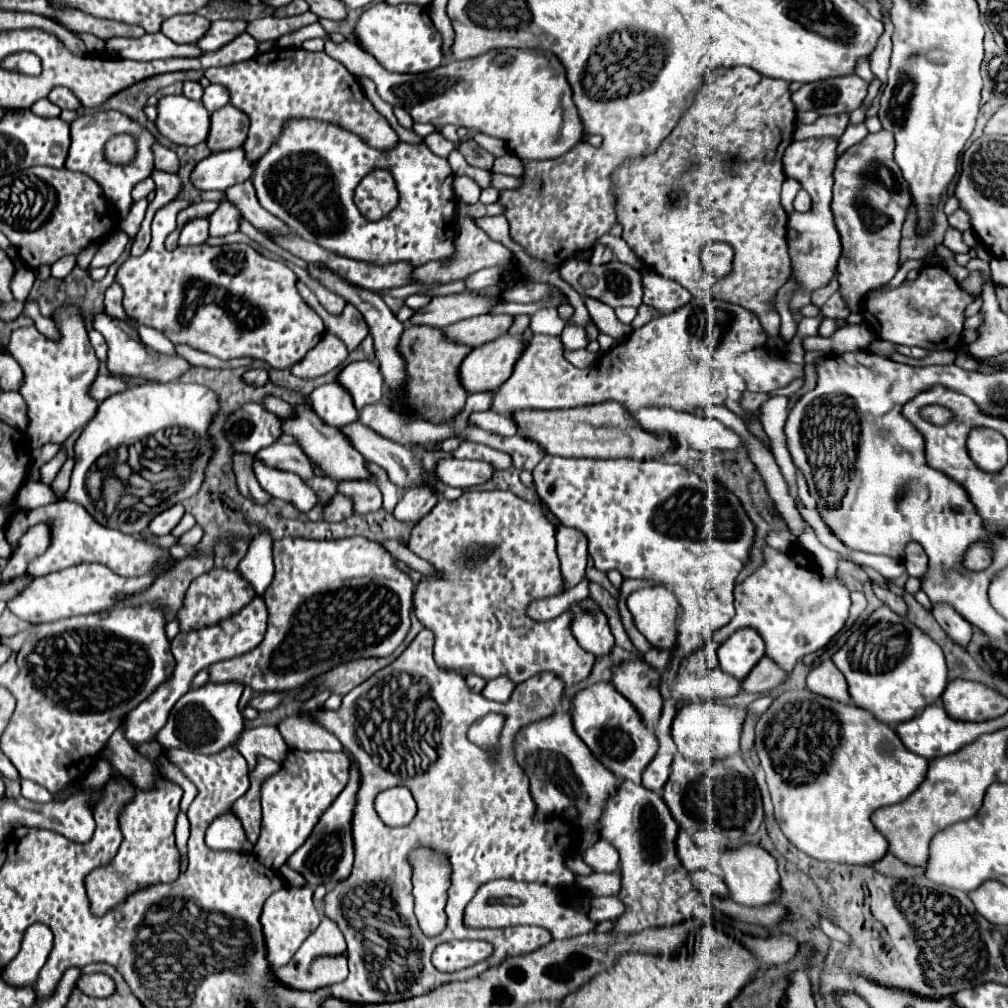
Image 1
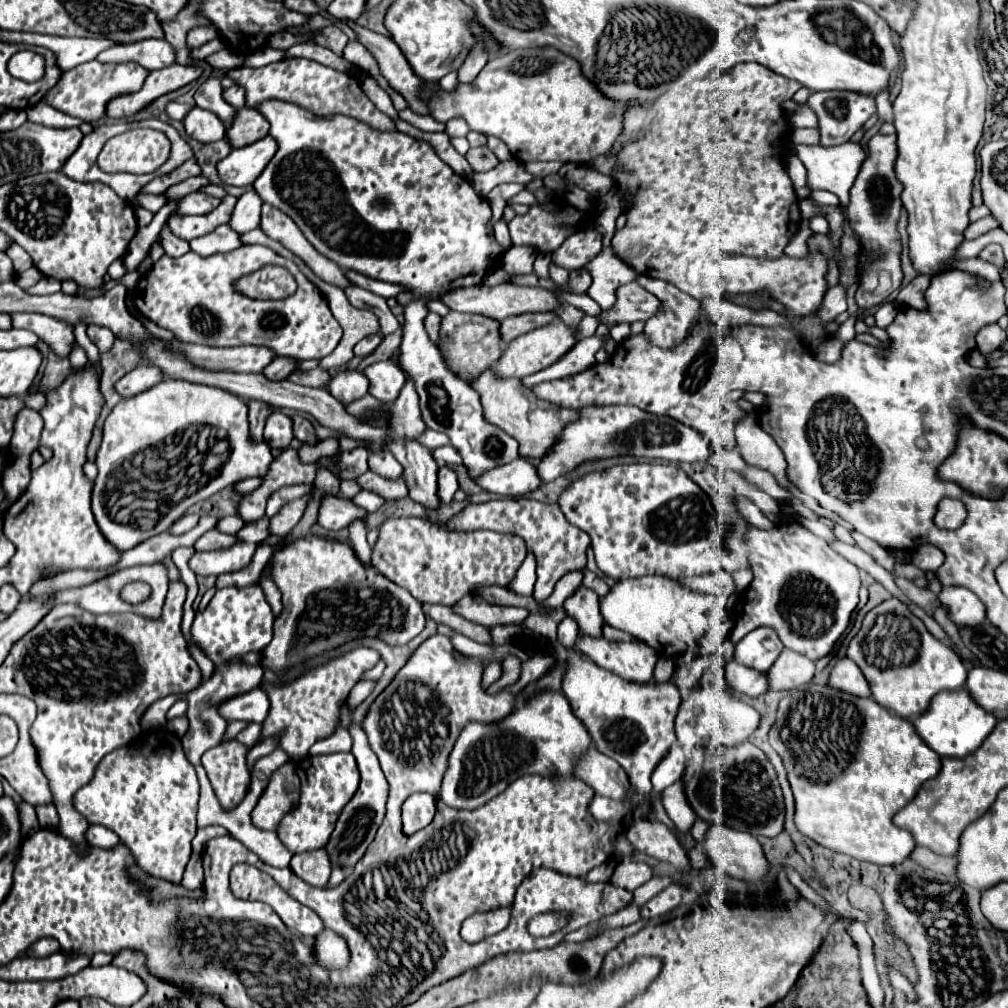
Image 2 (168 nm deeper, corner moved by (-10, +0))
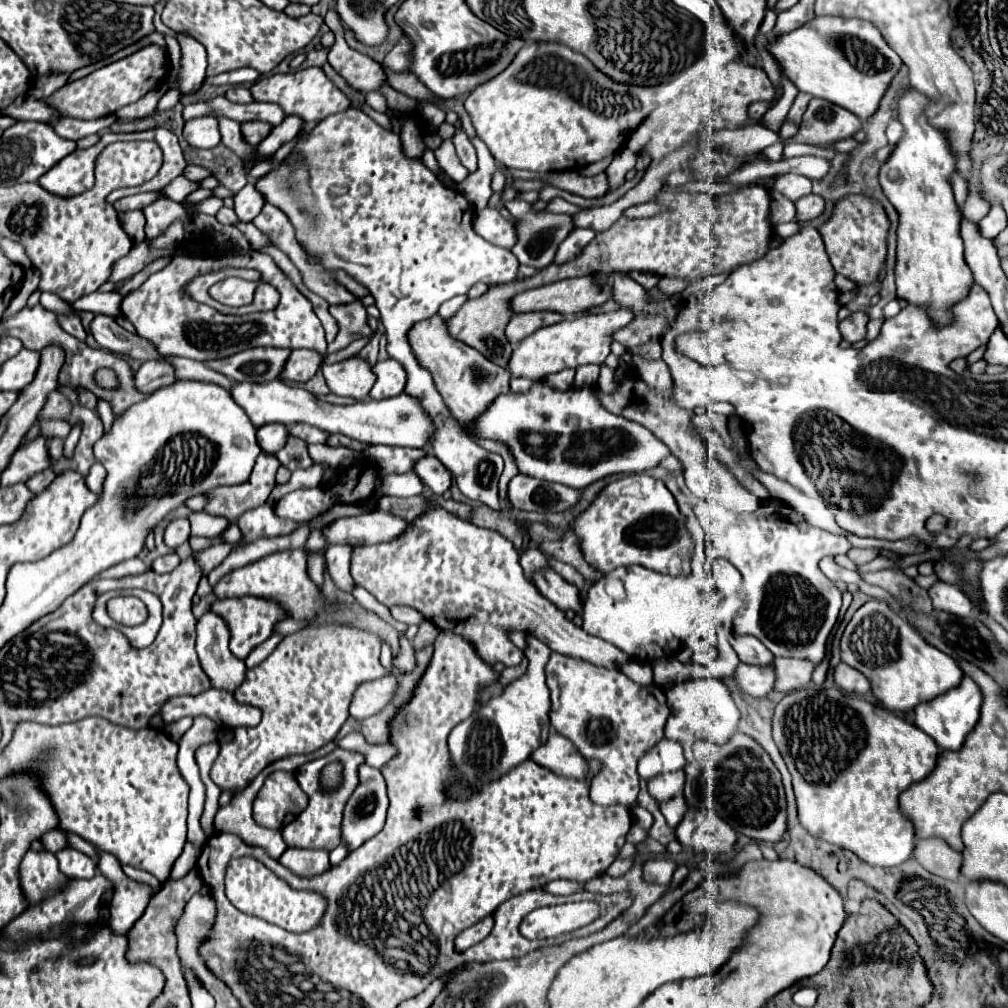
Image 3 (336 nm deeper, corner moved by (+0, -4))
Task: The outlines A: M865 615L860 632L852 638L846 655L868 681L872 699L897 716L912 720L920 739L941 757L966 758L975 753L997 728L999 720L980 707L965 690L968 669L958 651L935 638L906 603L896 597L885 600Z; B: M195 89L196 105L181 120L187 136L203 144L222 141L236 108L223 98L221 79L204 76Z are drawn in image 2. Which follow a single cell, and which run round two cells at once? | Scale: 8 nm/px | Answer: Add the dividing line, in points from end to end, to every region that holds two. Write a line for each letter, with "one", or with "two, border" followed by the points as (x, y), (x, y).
A: two, border (963, 688), (944, 689), (938, 692), (929, 701), (929, 706), (911, 719)
B: two, border (196, 105), (212, 111), (227, 126)

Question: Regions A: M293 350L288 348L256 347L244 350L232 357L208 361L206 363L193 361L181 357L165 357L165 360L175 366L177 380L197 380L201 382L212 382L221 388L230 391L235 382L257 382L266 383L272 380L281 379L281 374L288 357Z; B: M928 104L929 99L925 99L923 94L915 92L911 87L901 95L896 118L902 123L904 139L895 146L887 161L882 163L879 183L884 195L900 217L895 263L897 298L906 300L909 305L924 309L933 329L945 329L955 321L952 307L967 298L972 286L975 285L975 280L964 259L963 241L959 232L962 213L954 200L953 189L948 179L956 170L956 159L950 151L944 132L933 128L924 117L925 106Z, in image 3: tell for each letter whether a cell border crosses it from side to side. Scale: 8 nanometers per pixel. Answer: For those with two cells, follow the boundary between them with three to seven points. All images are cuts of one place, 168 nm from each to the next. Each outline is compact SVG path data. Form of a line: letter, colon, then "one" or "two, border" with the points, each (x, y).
A: two, border (205, 363), (212, 369), (223, 373), (235, 381)
B: one

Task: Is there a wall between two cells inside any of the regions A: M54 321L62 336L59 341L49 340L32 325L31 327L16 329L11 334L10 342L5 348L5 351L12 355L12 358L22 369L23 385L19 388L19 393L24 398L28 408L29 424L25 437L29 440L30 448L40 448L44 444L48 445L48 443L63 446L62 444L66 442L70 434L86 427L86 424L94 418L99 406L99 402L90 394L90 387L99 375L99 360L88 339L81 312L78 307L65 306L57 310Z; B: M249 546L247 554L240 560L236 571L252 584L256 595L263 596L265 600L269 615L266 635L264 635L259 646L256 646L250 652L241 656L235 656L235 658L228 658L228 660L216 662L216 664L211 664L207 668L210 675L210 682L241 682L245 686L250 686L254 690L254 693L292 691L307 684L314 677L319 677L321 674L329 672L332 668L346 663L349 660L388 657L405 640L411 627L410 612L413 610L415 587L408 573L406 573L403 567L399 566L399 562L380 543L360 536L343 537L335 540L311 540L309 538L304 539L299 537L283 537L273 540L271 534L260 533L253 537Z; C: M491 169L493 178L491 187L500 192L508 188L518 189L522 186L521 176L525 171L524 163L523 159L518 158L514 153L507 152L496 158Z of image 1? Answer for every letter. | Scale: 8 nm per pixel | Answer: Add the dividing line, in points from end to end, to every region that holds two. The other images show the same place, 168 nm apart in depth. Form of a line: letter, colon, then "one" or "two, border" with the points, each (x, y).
A: one
B: two, border (273, 540), (272, 563), (274, 571), (263, 595)
C: two, border (492, 173), (504, 173), (520, 178)

